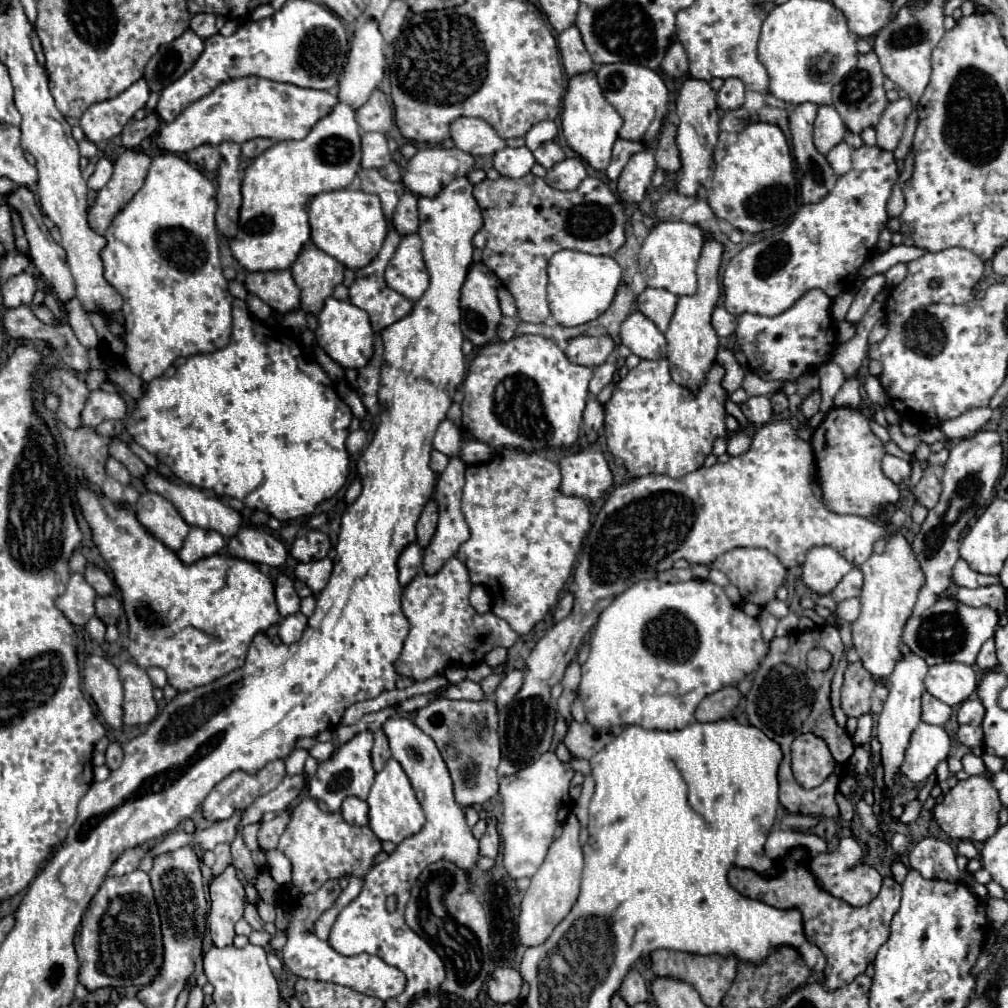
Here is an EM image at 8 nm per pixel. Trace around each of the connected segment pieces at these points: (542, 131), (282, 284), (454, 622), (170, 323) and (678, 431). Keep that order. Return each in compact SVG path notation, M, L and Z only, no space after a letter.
M539 121L539 123L535 123L535 125L527 131L527 135L525 135L525 145L527 145L531 151L535 151L535 147L539 147L541 143L551 141L555 135L557 135L557 125L555 125L555 121Z
M289 269L269 273L247 273L245 287L249 293L263 299L271 309L279 313L291 313L301 307L299 287L295 285Z
M451 557L443 569L435 575L419 573L401 595L403 613L411 623L409 641L403 645L403 653L397 663L399 675L411 677L415 681L425 681L429 677L435 677L439 671L443 671L451 661L459 661L465 655L465 665L481 663L485 653L495 647L509 649L517 633L511 631L505 619L499 619L497 615L489 613L477 613L469 603L471 593L471 579L467 567L457 559Z
M163 153L153 159L145 185L119 211L105 233L107 247L103 249L105 279L123 297L125 315L125 363L149 383L161 377L177 357L211 353L223 349L231 339L231 303L227 279L221 271L215 213L216 187L199 169L175 153Z
M659 359L659 361L641 361L635 369L631 369L627 373L625 379L621 379L615 385L613 397L605 405L605 437L607 437L609 451L615 457L621 457L625 461L625 467L629 471L625 475L625 481L635 479L635 477L643 477L649 473L683 477L683 475L687 475L703 465L705 457L713 449L713 441L717 437L725 437L725 433L727 433L725 405L723 405L727 399L727 393L721 387L723 373L725 373L723 367L715 363L711 367L711 371L707 373L705 385L699 389L699 393L691 395L685 387L679 387L671 379L667 359Z

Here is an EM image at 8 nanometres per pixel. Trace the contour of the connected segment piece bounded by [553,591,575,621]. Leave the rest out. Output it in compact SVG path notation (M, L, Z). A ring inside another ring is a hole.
M567 591L561 599L559 599L559 603L557 603L557 607L555 607L555 613L553 613L553 619L555 621L561 621L561 619L565 619L569 613L571 613L571 609L573 609L573 593L571 591Z

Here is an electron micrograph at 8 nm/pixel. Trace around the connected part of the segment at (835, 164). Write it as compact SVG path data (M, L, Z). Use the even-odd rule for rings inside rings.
M841 141L827 153L827 161L831 163L835 175L845 175L851 169L851 151L853 149L845 141Z

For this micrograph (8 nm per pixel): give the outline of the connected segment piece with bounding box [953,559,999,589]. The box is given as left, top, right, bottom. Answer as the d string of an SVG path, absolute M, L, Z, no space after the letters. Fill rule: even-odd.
M959 559L957 565L955 565L955 571L953 571L953 583L959 585L959 587L977 589L977 587L987 587L987 585L999 583L999 577L993 577L993 575L981 575L981 573L973 571L963 559Z

